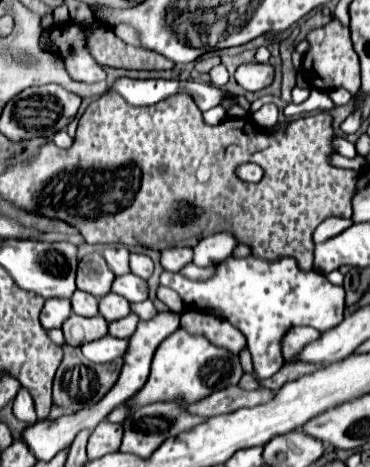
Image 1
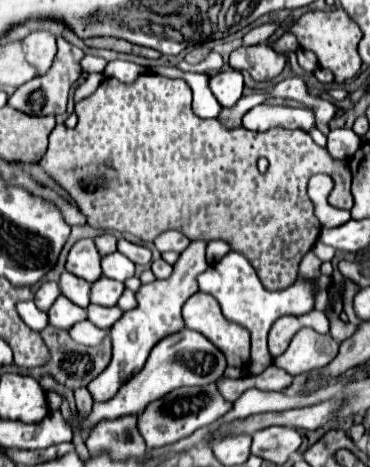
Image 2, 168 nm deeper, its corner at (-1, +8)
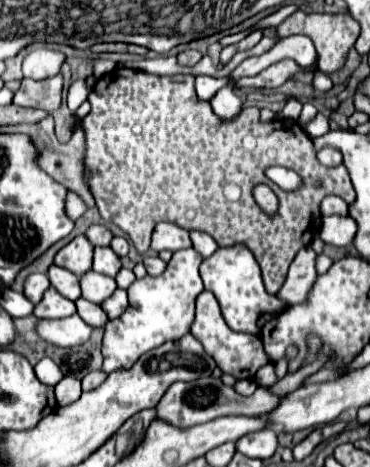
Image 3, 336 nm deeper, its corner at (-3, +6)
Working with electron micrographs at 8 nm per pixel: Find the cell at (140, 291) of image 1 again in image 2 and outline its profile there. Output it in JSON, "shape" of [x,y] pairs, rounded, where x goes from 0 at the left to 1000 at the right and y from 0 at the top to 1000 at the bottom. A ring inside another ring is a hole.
{"shape":[[[303,540],[276,548],[276,587],[303,600],[335,604],[341,595],[362,591],[362,561],[351,561],[341,548],[324,540]]]}

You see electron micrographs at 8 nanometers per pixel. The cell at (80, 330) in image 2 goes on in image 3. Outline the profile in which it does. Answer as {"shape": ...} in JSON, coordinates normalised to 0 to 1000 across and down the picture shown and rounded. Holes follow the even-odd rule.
{"shape":[[[200,672],[168,685],[108,685],[103,715],[114,728],[146,741],[189,745],[189,741],[211,741],[216,732],[232,732],[249,715],[249,698],[238,698],[211,672]]]}

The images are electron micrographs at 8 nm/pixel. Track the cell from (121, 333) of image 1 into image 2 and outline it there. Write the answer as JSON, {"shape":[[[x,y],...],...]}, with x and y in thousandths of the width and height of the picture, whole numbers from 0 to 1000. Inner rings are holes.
{"shape":[[[243,651],[232,660],[238,668],[238,685],[265,698],[265,702],[303,702],[303,694],[330,677],[330,664],[319,655],[303,655],[303,660],[276,660],[276,655],[259,655],[259,651]]]}

